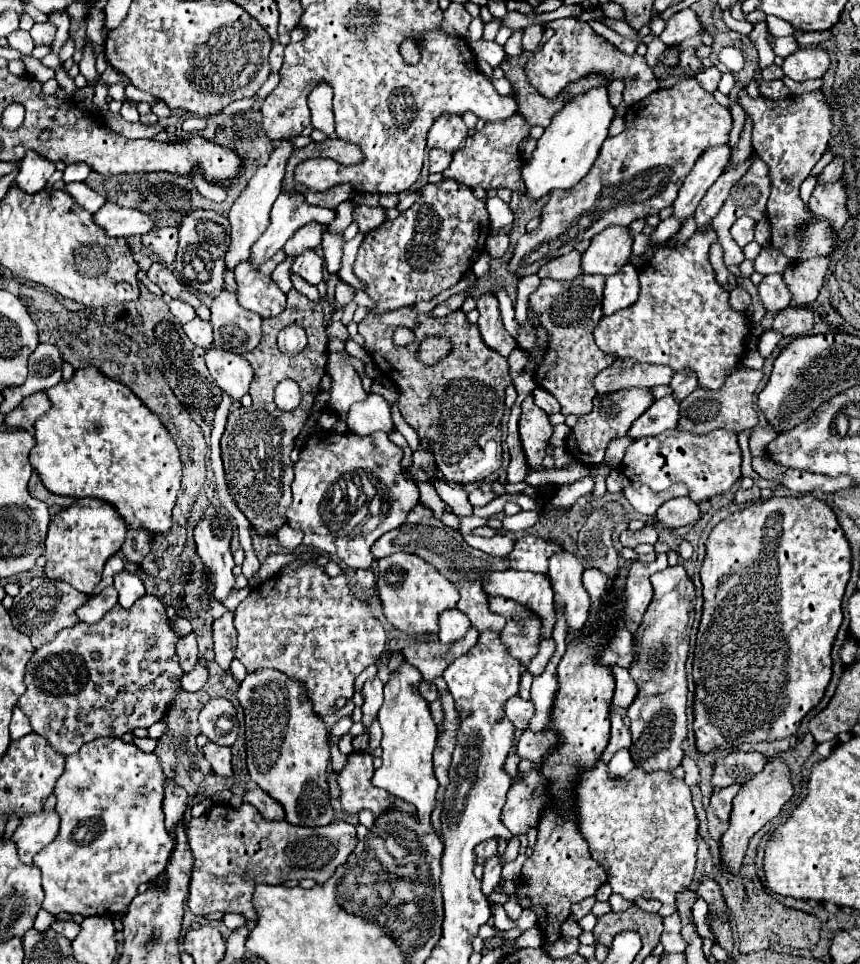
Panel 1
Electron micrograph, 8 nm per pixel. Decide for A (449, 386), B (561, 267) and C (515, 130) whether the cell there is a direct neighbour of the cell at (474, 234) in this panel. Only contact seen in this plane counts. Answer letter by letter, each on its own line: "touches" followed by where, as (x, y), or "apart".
A: touches (391, 310)
B: apart
C: touches (457, 182)

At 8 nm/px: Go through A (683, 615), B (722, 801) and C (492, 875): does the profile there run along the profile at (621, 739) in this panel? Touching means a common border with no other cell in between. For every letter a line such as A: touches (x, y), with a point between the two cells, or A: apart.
A: touches (630, 738)
B: apart
C: apart

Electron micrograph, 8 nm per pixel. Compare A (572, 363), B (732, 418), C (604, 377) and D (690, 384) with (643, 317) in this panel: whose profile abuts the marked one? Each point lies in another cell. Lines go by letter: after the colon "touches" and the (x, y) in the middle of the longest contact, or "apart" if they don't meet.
A: touches (597, 344)
B: touches (722, 383)
C: touches (648, 363)
D: touches (694, 374)

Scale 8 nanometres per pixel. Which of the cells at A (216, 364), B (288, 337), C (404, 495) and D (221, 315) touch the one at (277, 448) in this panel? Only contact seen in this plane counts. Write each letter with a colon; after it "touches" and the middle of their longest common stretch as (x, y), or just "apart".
A: touches (253, 371)
B: touches (287, 326)
C: touches (291, 493)
D: touches (261, 338)

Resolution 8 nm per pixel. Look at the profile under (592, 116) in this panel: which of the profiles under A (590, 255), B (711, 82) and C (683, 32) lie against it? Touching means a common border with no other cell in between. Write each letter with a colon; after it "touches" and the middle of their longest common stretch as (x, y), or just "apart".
A: apart
B: apart
C: apart

